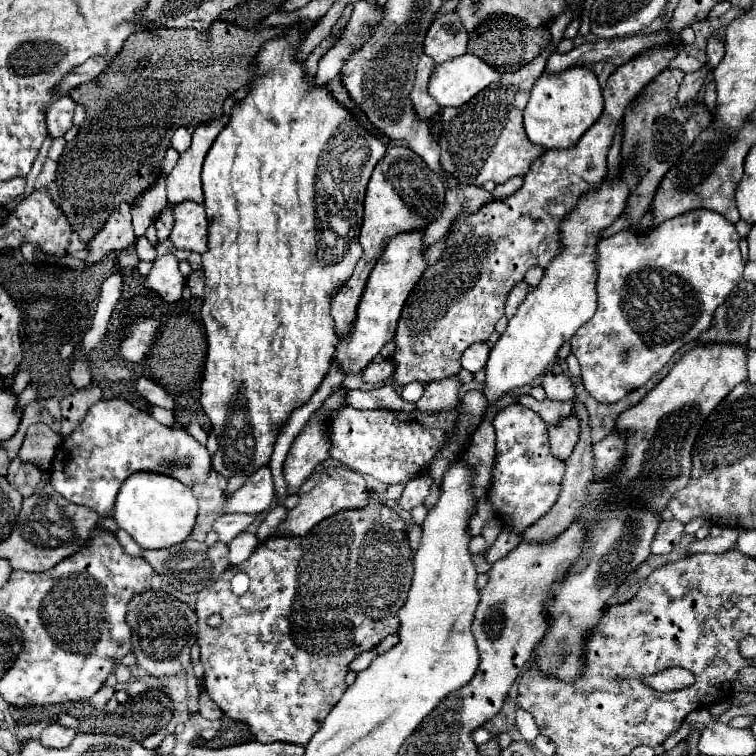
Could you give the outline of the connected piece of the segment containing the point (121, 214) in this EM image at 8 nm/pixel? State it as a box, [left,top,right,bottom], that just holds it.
[87,204,135,262]

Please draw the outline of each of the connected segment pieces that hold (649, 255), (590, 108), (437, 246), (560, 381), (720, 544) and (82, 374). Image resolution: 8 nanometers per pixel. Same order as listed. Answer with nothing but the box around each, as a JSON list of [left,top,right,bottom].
[[571,210,745,404],[525,66,603,148],[424,238,445,265],[543,374,575,402],[687,526,737,554],[69,360,89,390]]

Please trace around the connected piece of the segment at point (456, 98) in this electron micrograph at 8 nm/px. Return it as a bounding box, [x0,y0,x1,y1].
[429,54,501,108]

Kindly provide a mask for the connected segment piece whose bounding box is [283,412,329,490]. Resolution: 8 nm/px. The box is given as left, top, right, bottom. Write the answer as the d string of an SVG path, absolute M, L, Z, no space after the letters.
M317 412L311 416L311 424L307 424L307 428L303 428L295 438L283 462L283 478L287 482L287 488L299 488L309 478L313 468L327 458L329 440L325 428L321 426L323 416L319 416Z

